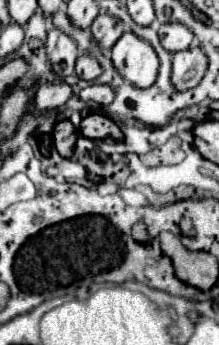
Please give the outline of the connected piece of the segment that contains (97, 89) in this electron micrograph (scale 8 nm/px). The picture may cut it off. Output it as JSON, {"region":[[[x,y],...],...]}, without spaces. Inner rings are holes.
{"region":[[[90,84],[90,86],[86,86],[84,90],[80,90],[78,96],[80,96],[82,100],[94,100],[94,102],[98,102],[98,104],[108,106],[108,104],[112,102],[112,98],[114,98],[114,90],[112,90],[112,86],[108,86],[108,84]]]}

